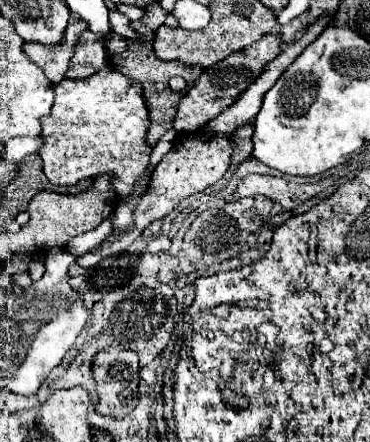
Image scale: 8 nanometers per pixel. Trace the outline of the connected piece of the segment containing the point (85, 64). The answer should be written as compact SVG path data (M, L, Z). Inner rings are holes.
M89 30L83 32L75 46L75 54L71 58L67 78L87 78L87 76L99 72L107 64L105 56L107 54L105 54L103 38Z

